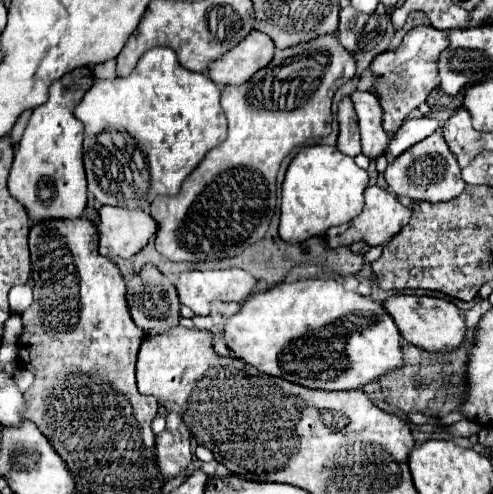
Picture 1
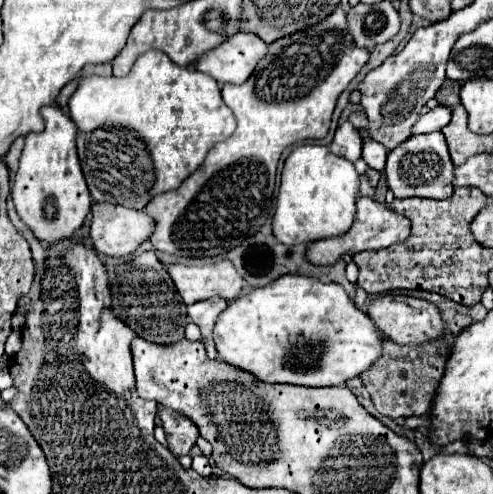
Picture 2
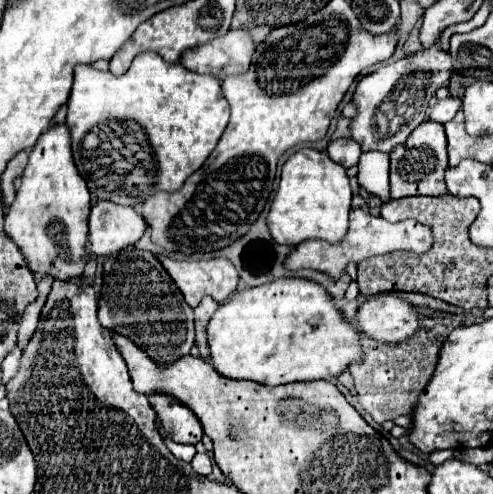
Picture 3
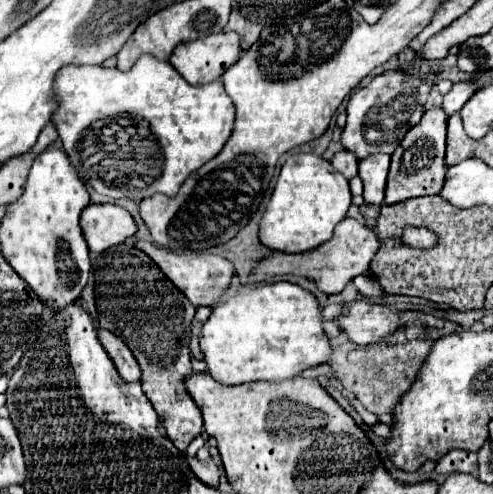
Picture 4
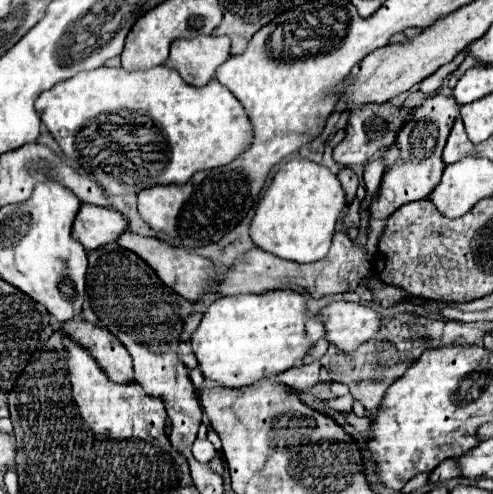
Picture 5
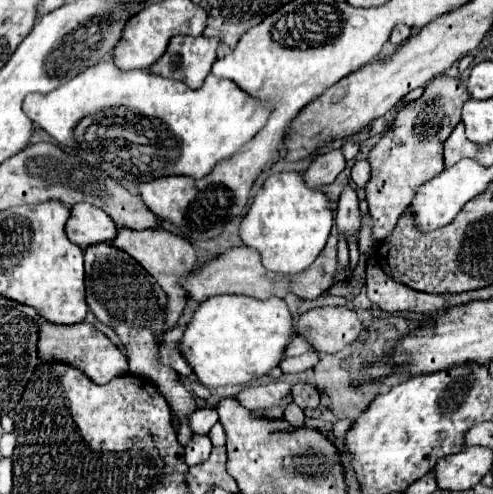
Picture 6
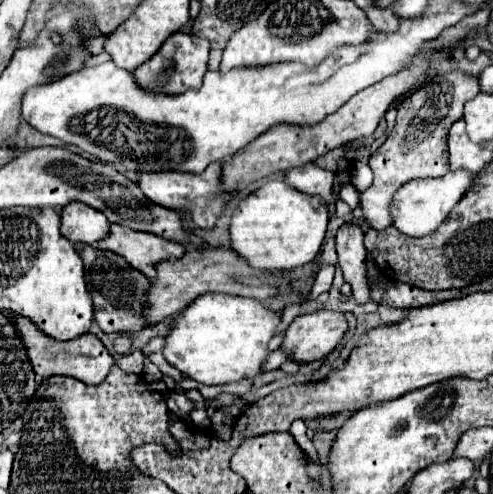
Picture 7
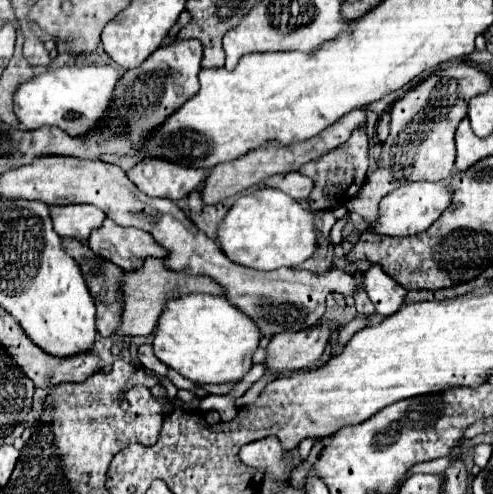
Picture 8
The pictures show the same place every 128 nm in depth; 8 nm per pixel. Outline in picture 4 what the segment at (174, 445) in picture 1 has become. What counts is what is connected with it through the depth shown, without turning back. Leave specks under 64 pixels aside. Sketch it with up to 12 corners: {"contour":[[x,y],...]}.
{"contour":[[130,240],[94,258],[100,328],[132,350],[180,452],[196,308]]}

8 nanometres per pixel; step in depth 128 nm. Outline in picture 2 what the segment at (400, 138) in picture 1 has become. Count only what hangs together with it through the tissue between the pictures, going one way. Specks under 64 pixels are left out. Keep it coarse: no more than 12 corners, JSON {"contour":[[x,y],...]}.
{"contour":[[436,106],[422,114],[412,134],[442,130],[452,110]]}

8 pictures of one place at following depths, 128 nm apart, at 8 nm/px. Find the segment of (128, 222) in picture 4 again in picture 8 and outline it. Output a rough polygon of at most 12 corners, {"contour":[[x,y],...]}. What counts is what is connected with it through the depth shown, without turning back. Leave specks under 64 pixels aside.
{"contour":[[52,206],[54,230],[86,242],[104,222],[96,206]]}

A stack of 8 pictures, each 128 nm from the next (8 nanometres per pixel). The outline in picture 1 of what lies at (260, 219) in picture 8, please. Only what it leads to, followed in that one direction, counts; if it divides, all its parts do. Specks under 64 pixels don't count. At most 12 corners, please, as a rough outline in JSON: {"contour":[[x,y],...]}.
{"contour":[[302,148],[282,182],[280,238],[322,236],[364,208],[366,170]]}

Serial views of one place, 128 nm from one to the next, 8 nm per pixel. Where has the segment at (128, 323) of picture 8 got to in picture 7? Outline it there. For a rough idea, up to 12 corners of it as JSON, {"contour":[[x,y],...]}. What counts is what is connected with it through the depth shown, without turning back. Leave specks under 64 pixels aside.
{"contour":[[186,248],[158,262],[144,320],[156,326],[208,292],[268,302],[234,274],[260,272],[232,250]]}

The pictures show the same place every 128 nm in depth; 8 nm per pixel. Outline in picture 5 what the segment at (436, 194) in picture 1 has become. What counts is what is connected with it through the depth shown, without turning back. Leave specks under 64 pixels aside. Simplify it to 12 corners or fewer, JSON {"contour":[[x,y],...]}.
{"contour":[[432,94],[382,154],[366,248],[386,218],[440,182],[446,138],[460,116]]}

